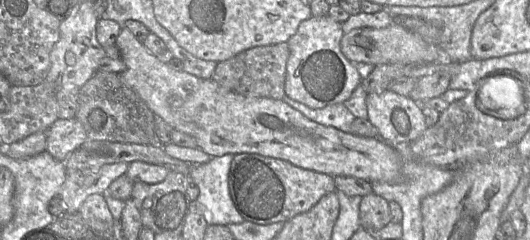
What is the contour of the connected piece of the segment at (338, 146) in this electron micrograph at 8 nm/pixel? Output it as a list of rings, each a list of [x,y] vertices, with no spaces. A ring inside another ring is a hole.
[[[122,27],[115,45],[119,50],[120,59],[126,65],[126,70],[120,73],[123,82],[137,93],[155,117],[161,118],[174,130],[194,137],[198,148],[211,157],[254,153],[282,159],[304,169],[332,176],[353,176],[369,182],[393,182],[401,174],[400,154],[391,144],[379,137],[346,133],[310,120],[283,100],[246,97],[226,90],[213,79],[198,78],[184,70],[176,71],[168,63],[161,62],[152,55],[125,27]]]

